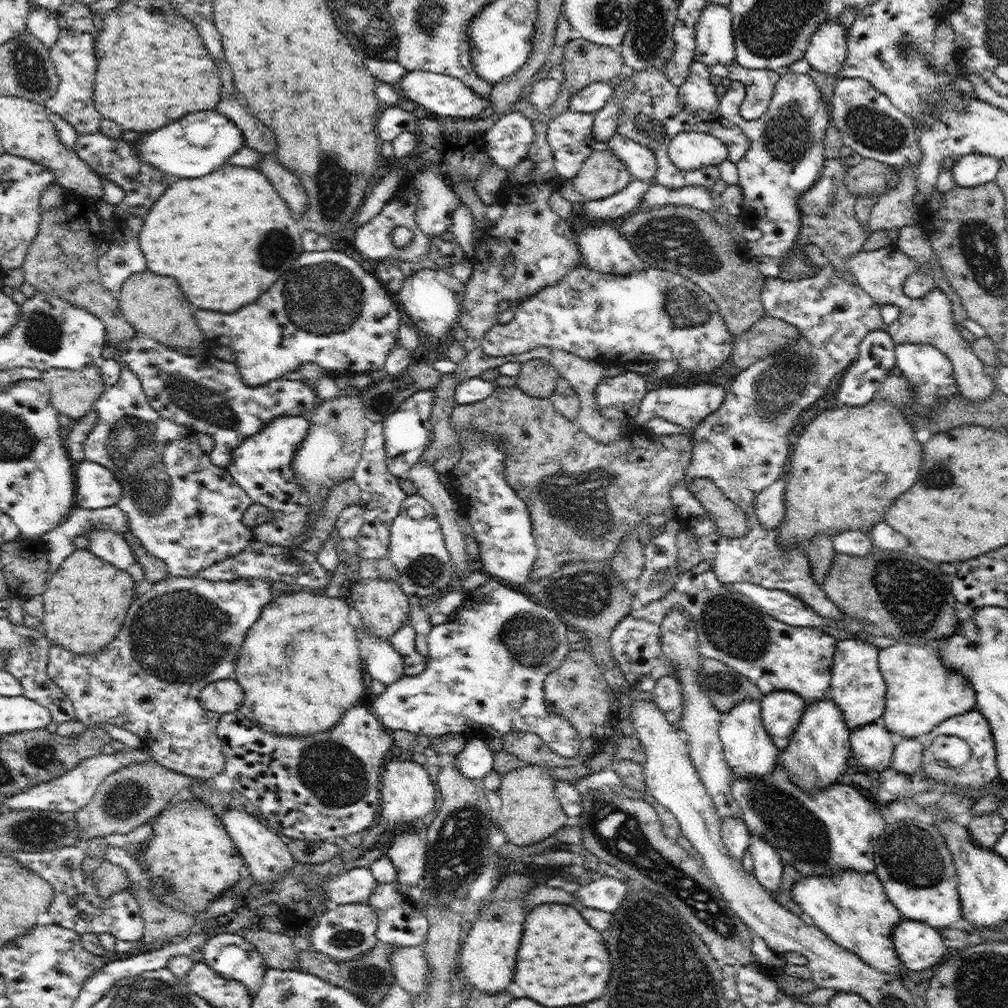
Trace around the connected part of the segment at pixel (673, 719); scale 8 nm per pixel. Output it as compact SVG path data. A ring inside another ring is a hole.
M666 675L656 681L652 700L666 718L679 729L683 715L683 694L677 675Z

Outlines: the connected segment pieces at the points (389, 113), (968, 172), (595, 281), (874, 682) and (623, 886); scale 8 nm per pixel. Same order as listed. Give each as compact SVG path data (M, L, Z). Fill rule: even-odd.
M397 104L381 106L381 116L377 120L377 131L382 140L392 142L402 132L416 132L417 117L412 112L402 110Z
M973 152L957 158L951 171L954 182L958 186L968 188L994 181L1000 167L998 158Z
M583 263L575 266L564 280L542 288L524 300L514 311L514 319L509 324L498 323L486 332L481 347L488 356L504 357L547 346L608 367L676 360L679 372L689 371L694 375L720 367L731 357L733 343L734 338L729 334L718 306L708 293L685 276L651 266L624 276L600 274Z
M858 637L838 640L836 643L828 695L841 710L842 718L850 731L874 723L876 718L884 714L887 688L879 671L877 661L879 650L880 648L874 644Z
M604 872L589 880L584 886L573 887L575 898L582 906L598 908L604 912L614 912L622 904L624 895L630 885L617 876Z

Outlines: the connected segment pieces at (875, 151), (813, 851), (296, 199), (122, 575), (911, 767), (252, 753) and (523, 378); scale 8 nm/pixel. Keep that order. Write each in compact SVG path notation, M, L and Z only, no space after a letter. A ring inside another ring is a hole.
M838 78L837 83L835 84L834 88L834 95L832 95L832 110L833 110L833 123L835 124L835 127L840 131L841 139L843 140L843 144L846 146L850 146L850 148L853 148L858 154L862 155L864 158L867 159L874 159L877 160L880 163L884 163L887 166L892 167L900 167L905 169L902 171L902 173L911 172L913 177L913 189L915 188L914 184L917 184L917 166L918 162L920 162L920 158L922 158L922 152L920 149L919 144L917 143L918 140L918 134L915 130L915 122L912 118L910 118L908 115L905 115L901 112L901 110L894 106L892 102L886 97L883 93L880 93L876 91L876 88L872 87L872 84L870 84L867 80L861 79L861 78Z
M777 758L776 767L768 777L764 779L750 779L750 777L732 776L732 798L742 810L742 819L748 827L752 837L764 838L776 852L796 868L803 876L830 876L843 870L855 870L856 872L874 872L874 852L878 838L884 833L887 823L880 809L876 808L852 786L838 782L832 787L822 789L818 792L802 791L796 787Z
M264 156L264 162L260 162L258 168L264 170L266 176L270 176L274 188L288 202L292 214L294 216L303 216L303 212L308 210L309 200L304 188L302 188L302 184L300 184L300 180L292 172L288 172L284 166L274 162L270 156Z
M74 549L72 554L69 554L54 573L47 581L47 588L41 594L44 602L44 619L41 620L41 629L45 634L46 640L49 645L62 645L70 652L78 653L95 653L112 642L119 630L121 629L122 622L126 618L128 606L134 600L134 588L137 582L128 575L124 570L115 568L112 564L104 562L89 549Z
M894 733L894 754L891 768L899 773L916 775L923 767L923 744L918 738L906 738Z
M363 702L354 705L344 712L344 718L332 730L308 736L266 732L236 711L221 715L217 735L225 756L224 772L232 779L234 789L260 809L262 817L277 834L318 843L361 833L377 822L382 769L387 763L385 756L395 744L390 731L383 727L369 705L364 706Z
M530 360L520 366L520 374L515 377L516 385L526 394L536 398L551 398L559 379L557 369L549 362Z

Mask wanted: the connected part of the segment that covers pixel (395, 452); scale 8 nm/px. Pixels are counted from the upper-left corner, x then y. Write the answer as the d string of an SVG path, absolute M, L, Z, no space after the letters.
M434 388L420 390L410 395L396 412L382 422L385 438L385 457L388 470L394 476L404 476L418 461L429 447L432 439L431 410L434 404Z

